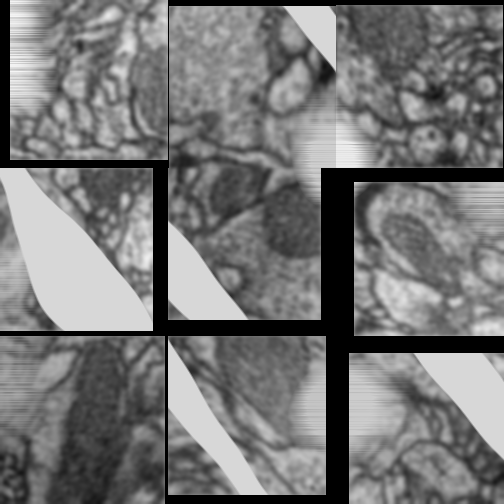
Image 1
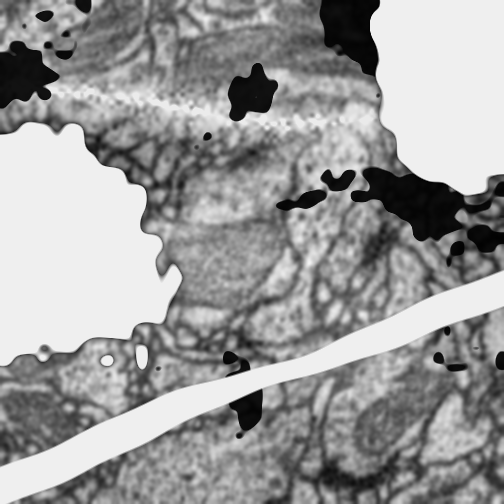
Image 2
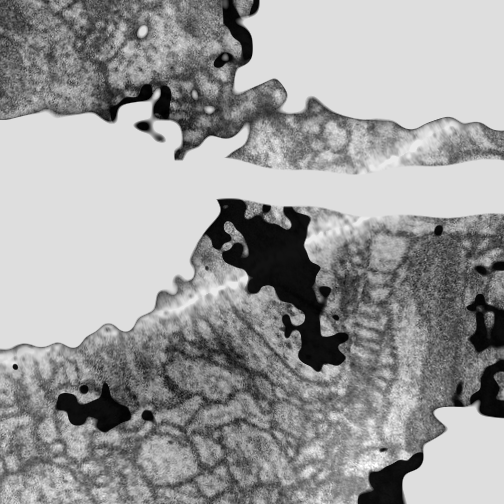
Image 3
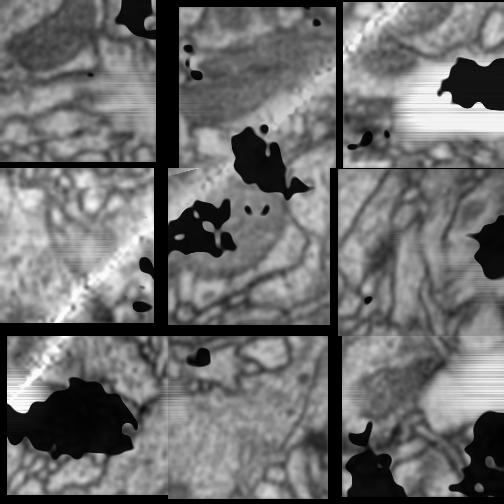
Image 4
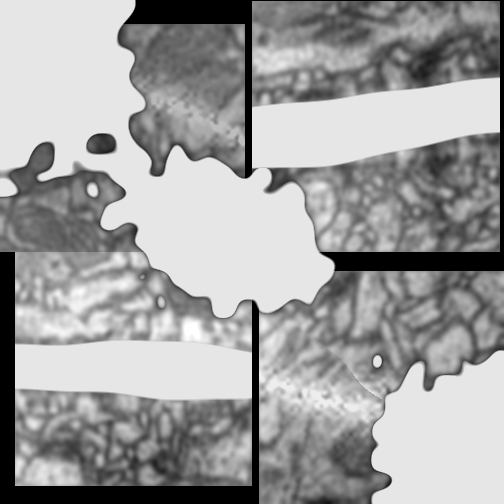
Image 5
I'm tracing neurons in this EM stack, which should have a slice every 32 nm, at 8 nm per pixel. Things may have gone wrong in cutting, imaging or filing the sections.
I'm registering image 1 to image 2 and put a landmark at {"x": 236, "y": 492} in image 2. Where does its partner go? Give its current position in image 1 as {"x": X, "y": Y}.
{"x": 185, "y": 80}

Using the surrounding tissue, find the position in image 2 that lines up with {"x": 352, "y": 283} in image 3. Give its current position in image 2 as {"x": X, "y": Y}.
{"x": 250, "y": 143}

